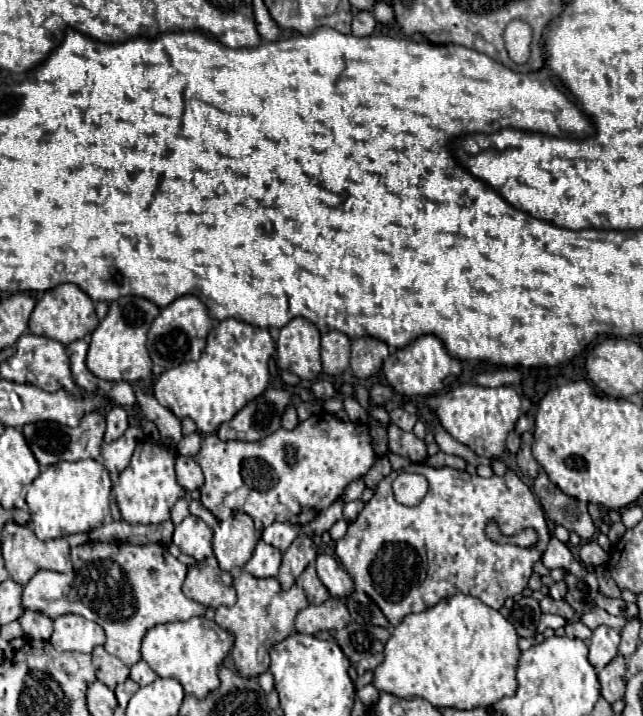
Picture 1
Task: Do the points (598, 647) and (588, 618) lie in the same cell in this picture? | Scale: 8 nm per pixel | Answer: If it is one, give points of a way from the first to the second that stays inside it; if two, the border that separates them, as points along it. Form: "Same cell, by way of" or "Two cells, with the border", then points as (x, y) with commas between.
Two cells, with the border (592, 630), (596, 629), (597, 627), (606, 625), (607, 627), (616, 629), (620, 632)

